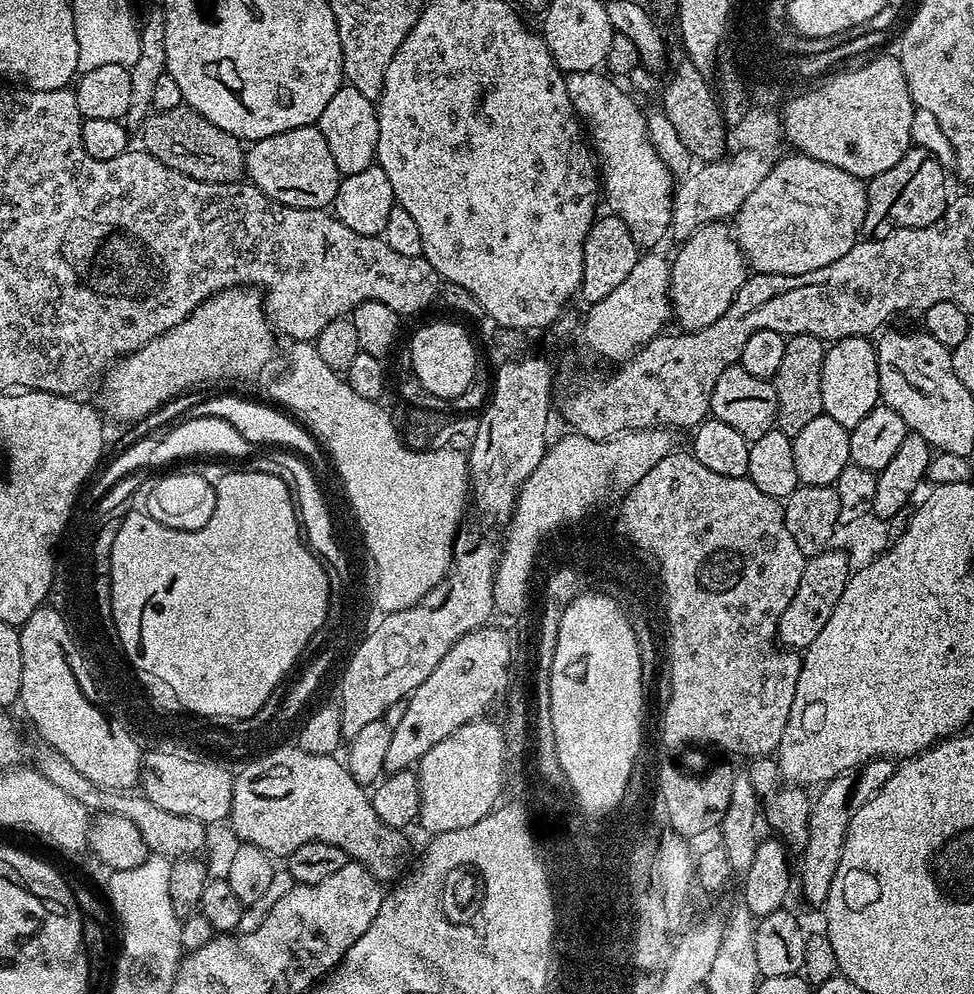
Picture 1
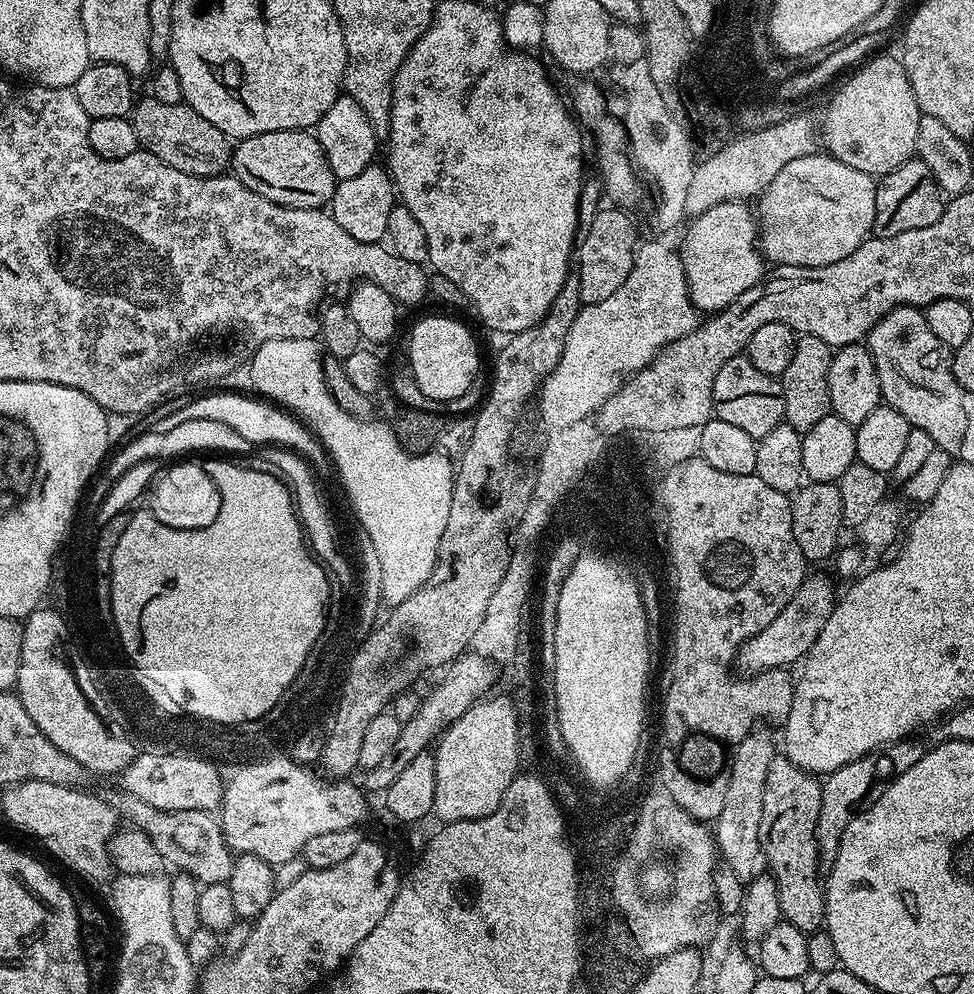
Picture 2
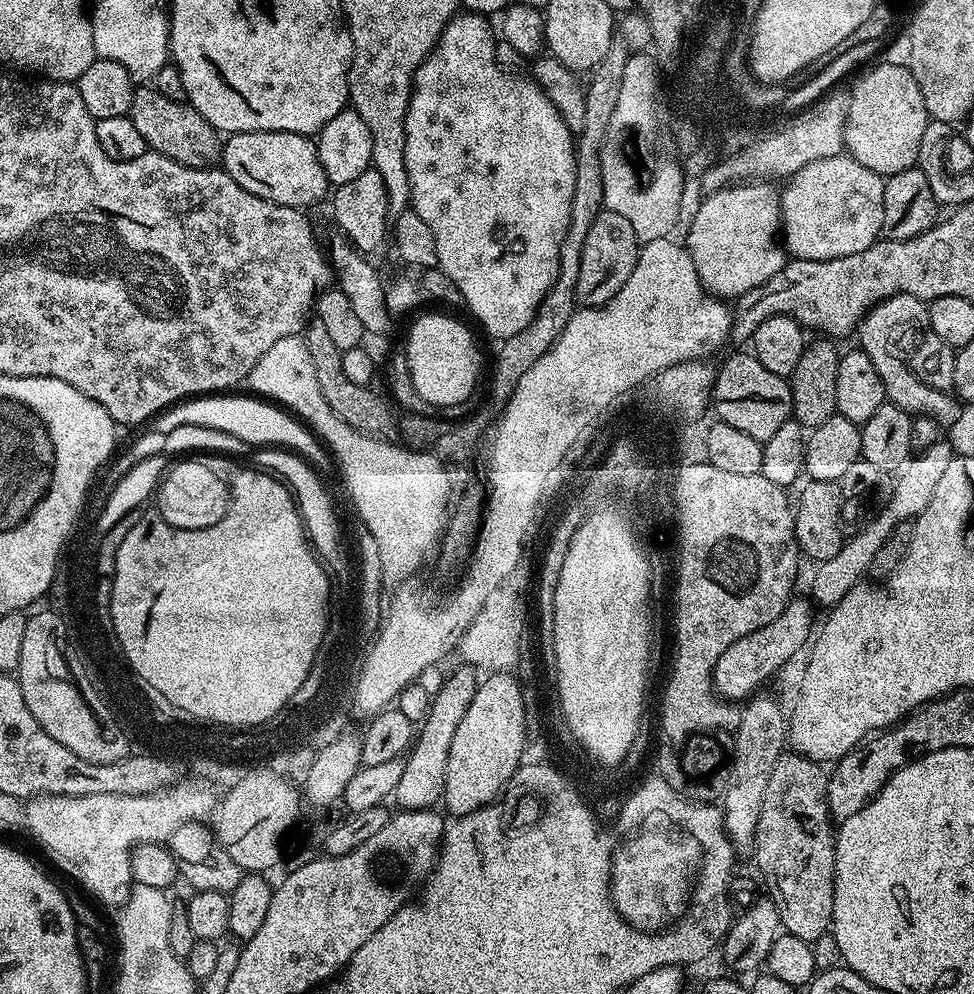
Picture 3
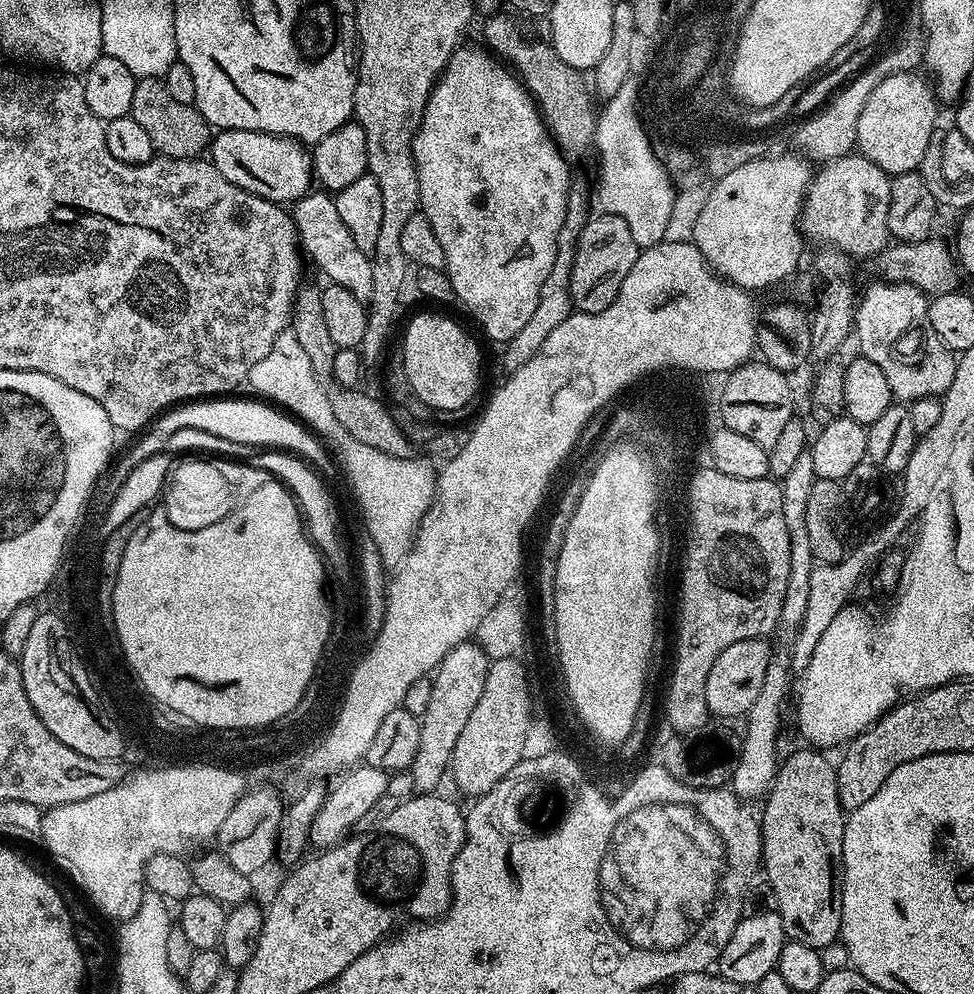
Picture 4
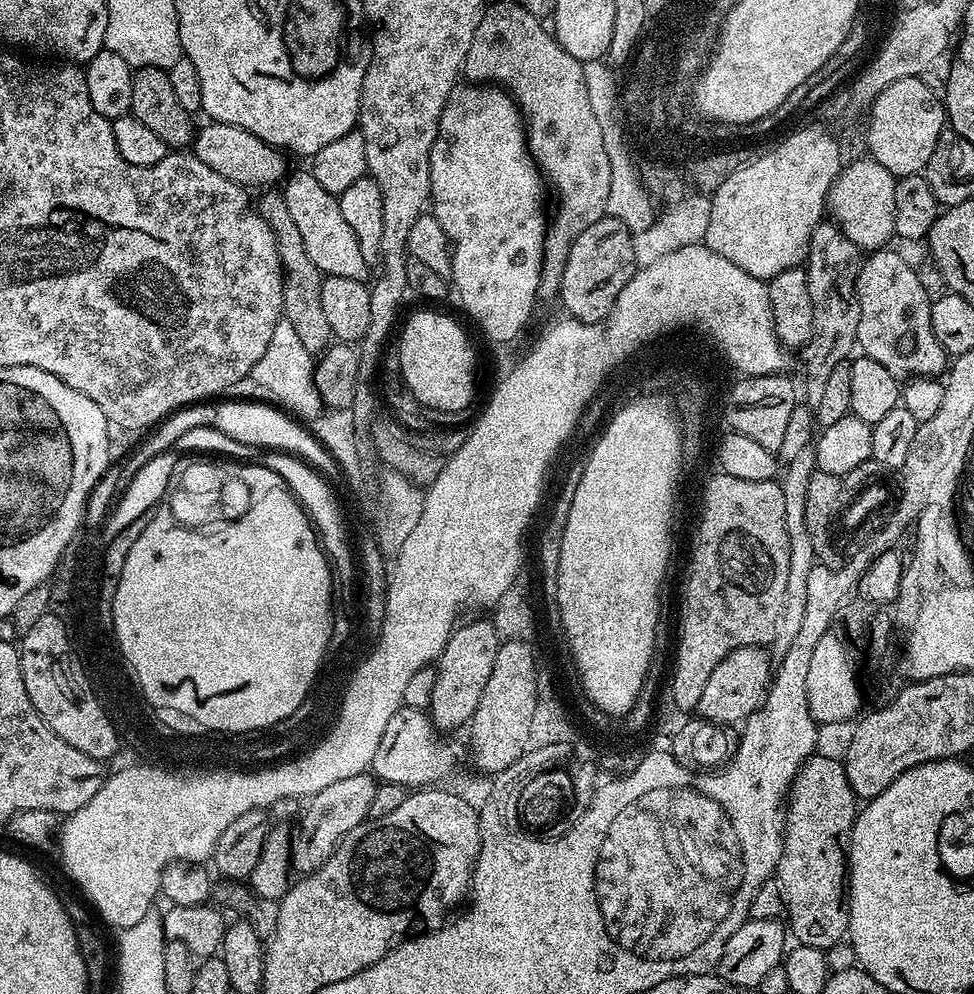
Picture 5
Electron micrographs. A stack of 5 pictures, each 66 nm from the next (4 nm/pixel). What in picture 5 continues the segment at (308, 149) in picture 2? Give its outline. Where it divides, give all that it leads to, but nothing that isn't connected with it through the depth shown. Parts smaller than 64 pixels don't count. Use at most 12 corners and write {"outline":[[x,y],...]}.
{"outline":[[204,122],[190,151],[245,190],[279,185],[285,153]]}

